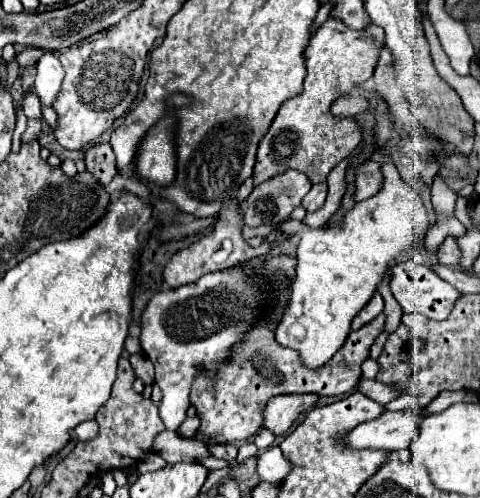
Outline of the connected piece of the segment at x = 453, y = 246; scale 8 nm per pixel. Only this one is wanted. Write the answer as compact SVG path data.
M446 238L438 248L438 264L440 266L448 266L448 268L464 272L464 268L460 266L460 256L462 256L462 252L460 252L456 240Z

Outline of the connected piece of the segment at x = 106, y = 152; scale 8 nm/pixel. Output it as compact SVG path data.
M108 142L94 144L92 148L88 148L84 162L86 162L86 170L92 172L92 176L98 178L102 186L108 186L116 176L116 160Z

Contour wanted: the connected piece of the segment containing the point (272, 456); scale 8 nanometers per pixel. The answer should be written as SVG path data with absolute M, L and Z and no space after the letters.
M270 446L258 458L258 476L262 482L282 482L288 470L292 470L292 464L278 446Z

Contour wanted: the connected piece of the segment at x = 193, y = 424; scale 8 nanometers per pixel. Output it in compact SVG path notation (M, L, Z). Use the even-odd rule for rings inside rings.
M192 416L192 418L186 418L180 428L178 428L178 436L184 436L184 438L192 438L194 436L194 430L200 426L200 418Z

